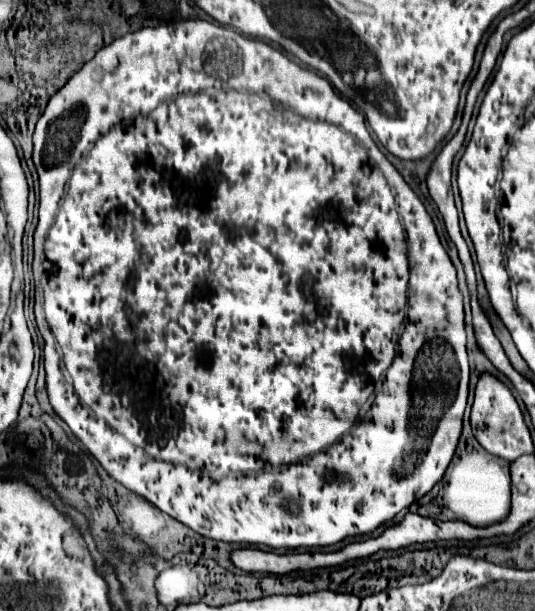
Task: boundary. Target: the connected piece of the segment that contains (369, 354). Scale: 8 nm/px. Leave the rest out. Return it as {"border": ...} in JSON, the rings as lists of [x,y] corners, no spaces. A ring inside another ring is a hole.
{"border":[[[180,20],[180,22],[160,24],[154,28],[142,28],[138,32],[126,34],[126,36],[114,40],[112,44],[104,46],[88,64],[84,64],[84,68],[80,72],[76,72],[64,84],[64,88],[60,88],[48,100],[44,114],[40,116],[40,120],[36,124],[32,160],[36,164],[38,178],[40,178],[40,202],[38,202],[40,222],[38,222],[38,228],[34,232],[34,264],[32,264],[35,283],[34,314],[37,327],[44,340],[45,381],[50,404],[56,410],[56,414],[70,426],[72,434],[90,450],[90,454],[94,454],[94,458],[102,464],[102,468],[116,482],[120,482],[128,490],[144,496],[150,504],[154,504],[162,512],[170,514],[172,518],[180,520],[182,524],[186,524],[188,528],[198,532],[200,536],[230,542],[230,544],[256,544],[256,546],[262,544],[262,546],[268,546],[274,550],[278,550],[278,548],[332,546],[332,544],[344,540],[346,536],[358,536],[358,534],[368,534],[368,532],[376,530],[380,524],[392,520],[402,508],[410,506],[414,500],[428,494],[432,490],[432,486],[444,476],[444,470],[454,456],[454,450],[456,450],[456,444],[458,444],[458,438],[462,432],[462,414],[466,408],[468,374],[470,374],[468,356],[466,356],[462,294],[458,292],[456,268],[452,266],[446,250],[442,248],[442,242],[436,234],[434,222],[432,222],[430,214],[426,212],[424,204],[420,202],[420,198],[412,192],[412,188],[406,184],[404,178],[386,156],[381,157],[380,166],[376,164],[376,160],[370,158],[368,152],[372,148],[376,148],[376,144],[366,130],[364,115],[352,104],[350,105],[348,100],[338,96],[326,78],[318,76],[312,70],[300,68],[296,62],[288,60],[278,48],[274,48],[262,40],[246,38],[232,28],[224,28],[217,22],[208,20]],[[378,246],[406,246],[406,252],[394,250],[394,252],[386,252],[382,256]],[[398,334],[400,334],[400,344],[396,344]],[[62,362],[72,378],[72,384],[64,378]],[[382,374],[384,374],[384,382],[382,382],[380,390],[374,392],[374,386]],[[356,472],[364,472],[362,478],[356,478]]]}

